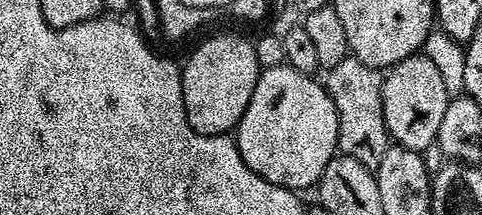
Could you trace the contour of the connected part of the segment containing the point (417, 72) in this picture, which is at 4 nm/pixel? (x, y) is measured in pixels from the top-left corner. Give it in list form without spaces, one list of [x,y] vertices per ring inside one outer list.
[[[422,52],[401,59],[386,70],[383,79],[383,110],[388,138],[401,147],[420,151],[427,151],[430,145],[432,148],[441,131],[441,118],[445,116],[448,100],[444,80],[433,60]]]

